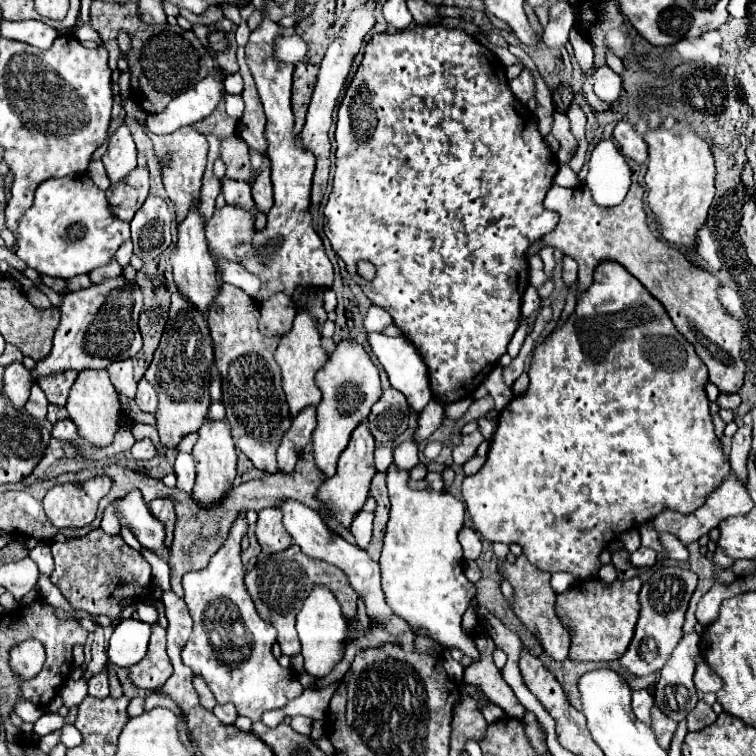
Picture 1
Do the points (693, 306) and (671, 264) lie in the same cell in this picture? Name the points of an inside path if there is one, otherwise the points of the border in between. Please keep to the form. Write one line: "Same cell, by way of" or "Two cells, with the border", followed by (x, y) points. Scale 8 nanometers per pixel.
Same cell, by way of (694, 289)

